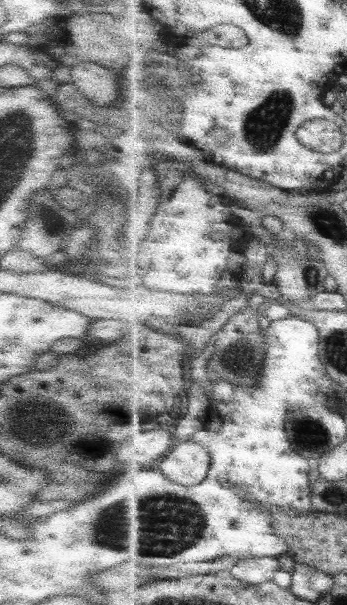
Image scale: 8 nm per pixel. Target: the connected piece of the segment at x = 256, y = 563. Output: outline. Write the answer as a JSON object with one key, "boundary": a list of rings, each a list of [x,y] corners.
{"boundary":[[[263,556],[242,560],[232,571],[236,578],[255,585],[271,581],[279,569],[281,569],[279,558]]]}

